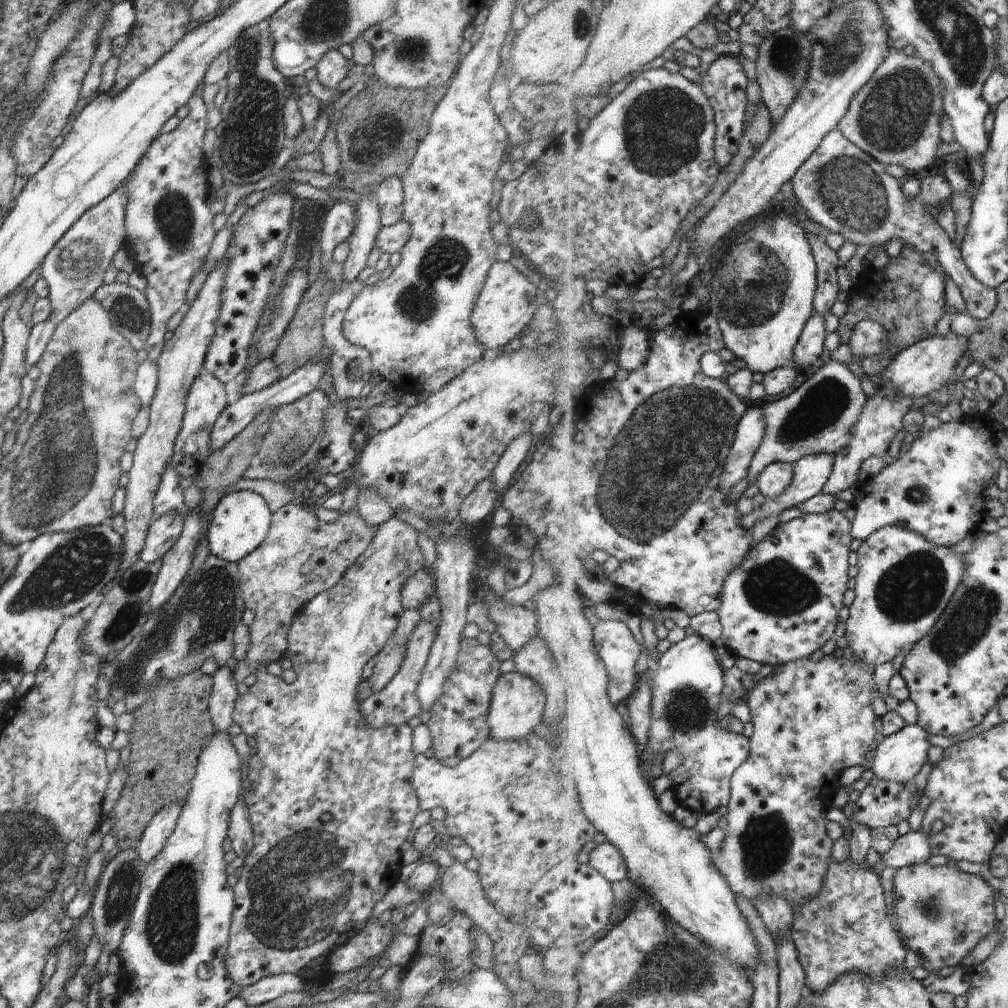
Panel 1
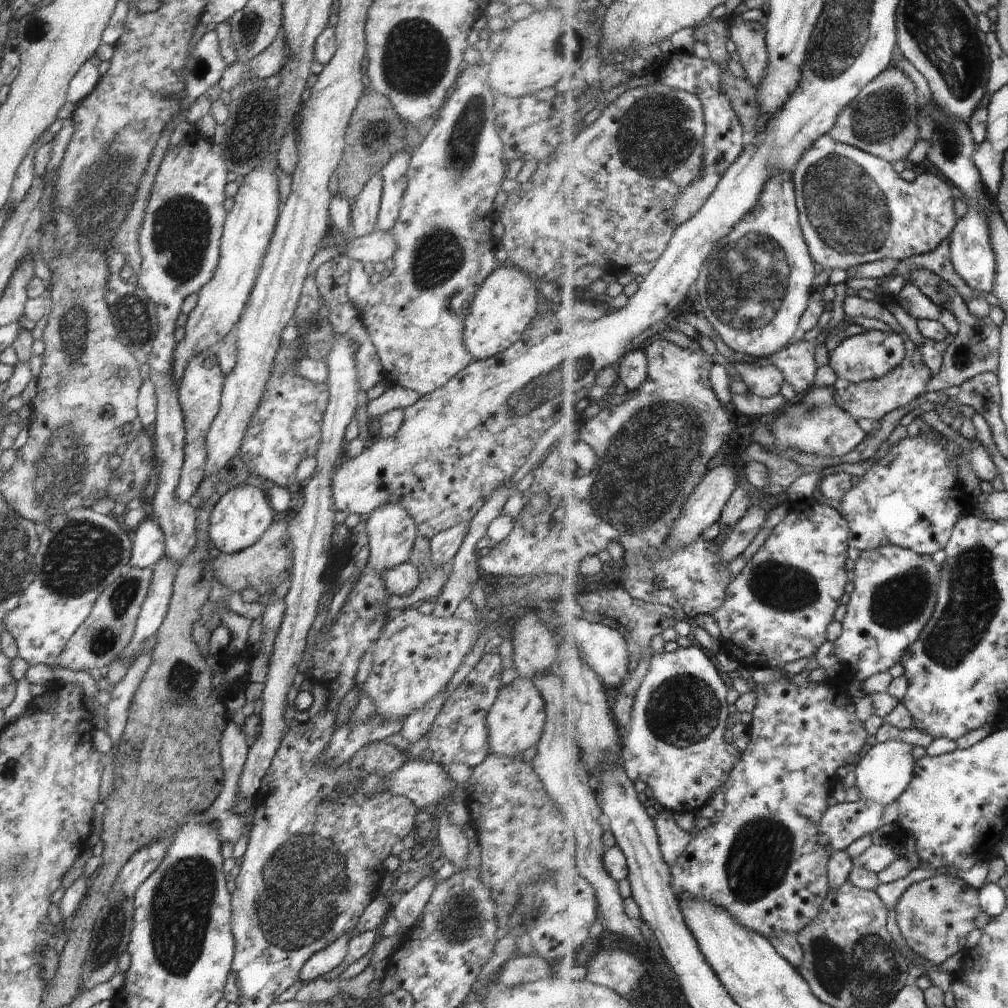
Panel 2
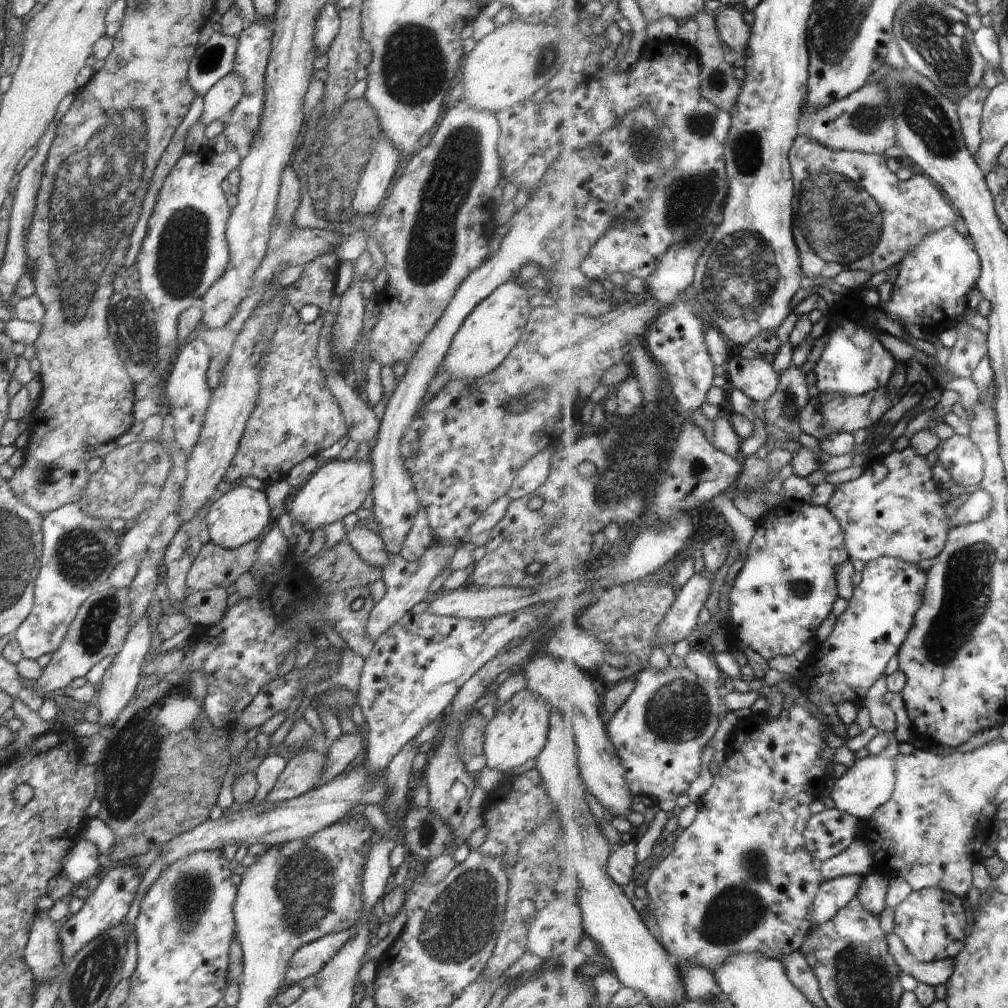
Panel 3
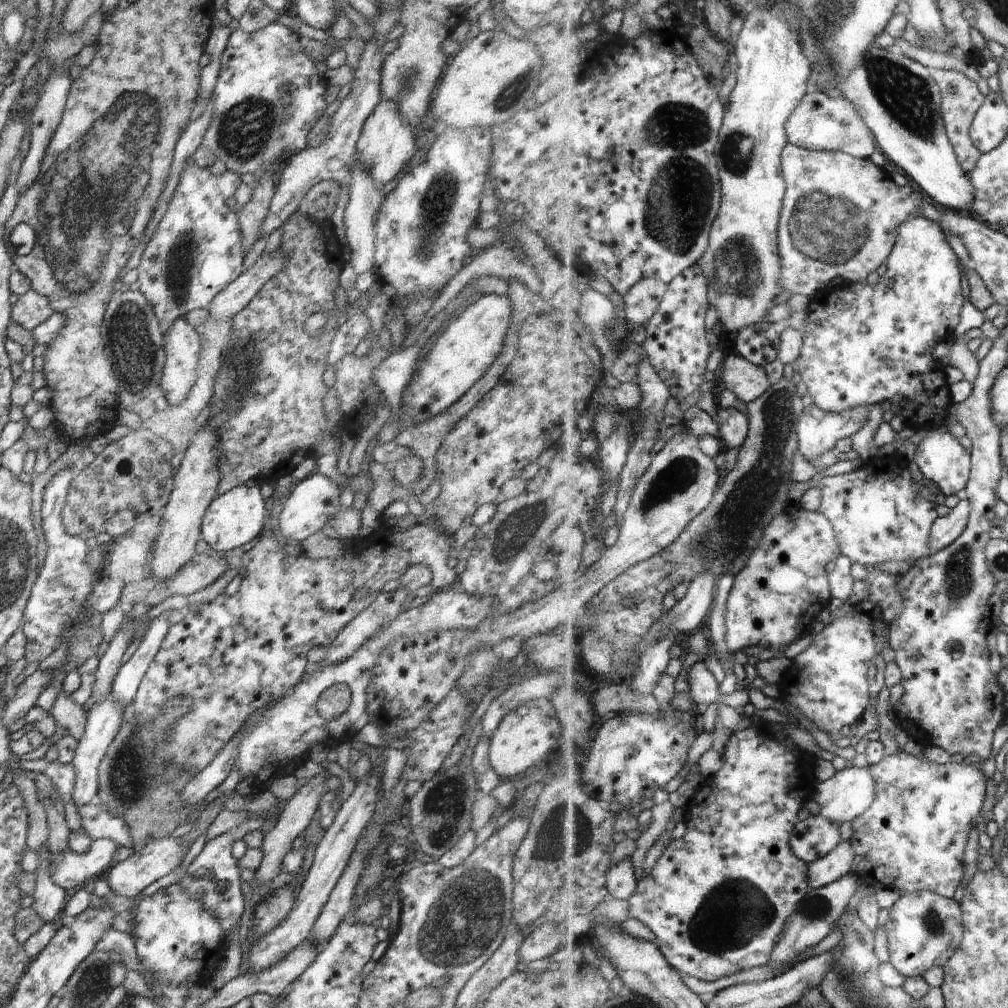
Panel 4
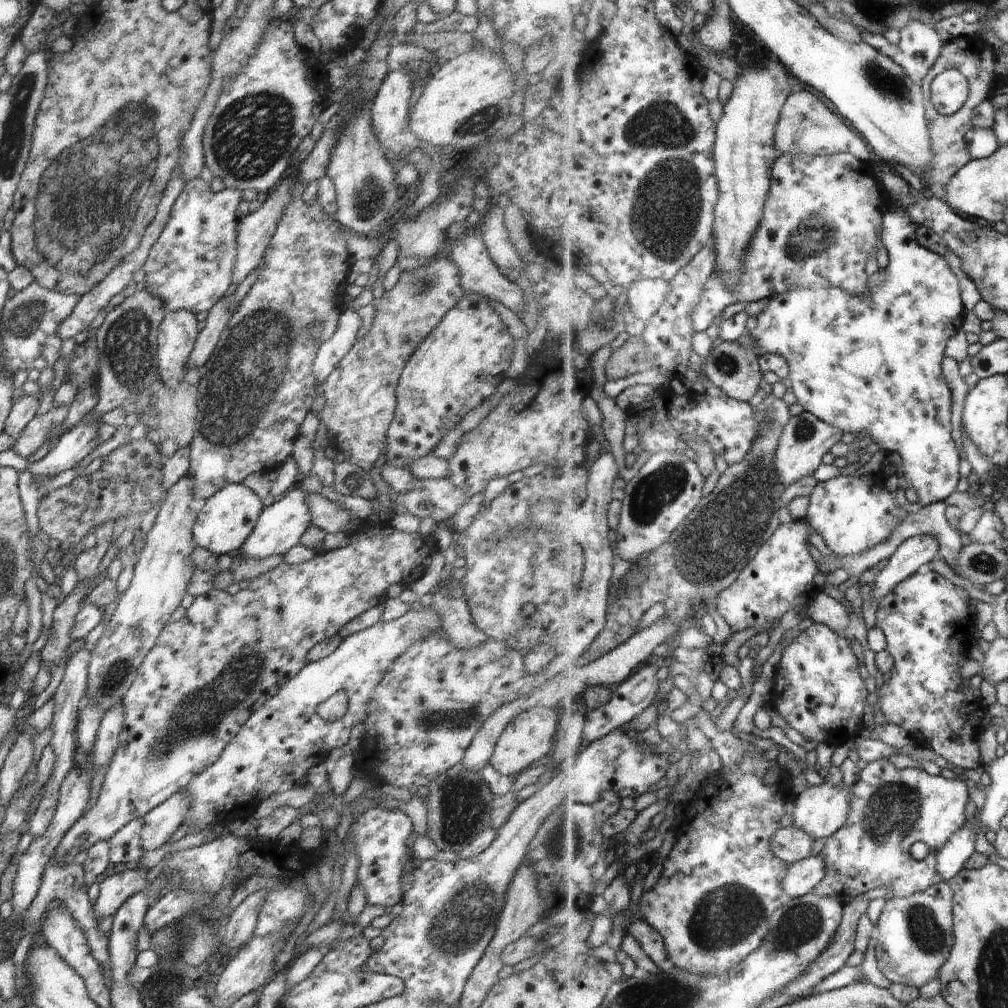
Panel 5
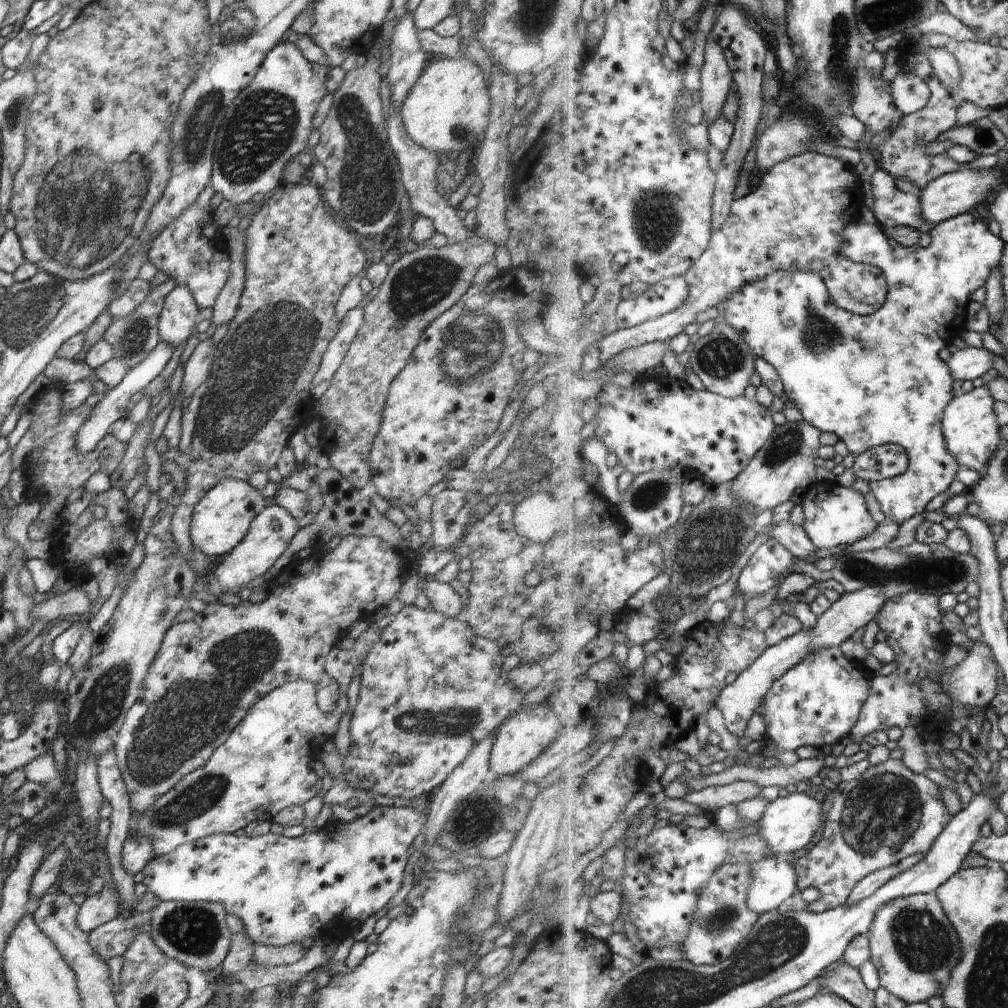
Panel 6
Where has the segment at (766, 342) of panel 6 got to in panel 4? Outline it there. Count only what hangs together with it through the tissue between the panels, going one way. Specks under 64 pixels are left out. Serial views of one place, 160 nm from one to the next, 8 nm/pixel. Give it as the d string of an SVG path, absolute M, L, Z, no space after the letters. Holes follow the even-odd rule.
M910 217L901 226L901 235L898 239L897 246L890 255L887 263L887 272L884 274L880 282L876 286L868 283L847 284L839 288L830 288L819 293L820 300L814 300L809 310L809 324L802 330L804 342L801 357L798 360L797 370L802 374L803 381L808 386L809 394L814 398L822 408L827 411L842 412L853 410L854 407L872 407L875 404L882 404L887 408L892 408L894 416L902 416L906 420L906 426L914 428L916 433L919 430L927 431L927 435L918 446L916 452L916 462L922 470L925 477L936 482L940 486L941 492L946 496L958 494L966 489L969 485L971 474L973 471L973 454L964 448L964 444L960 442L958 437L953 436L949 431L944 432L945 423L953 416L954 402L952 401L952 390L950 390L950 382L944 368L940 366L938 360L933 358L932 348L934 348L942 340L953 338L957 332L958 325L962 318L962 311L967 301L964 297L964 288L962 288L962 266L960 265L960 256L956 254L956 250L950 246L946 231L938 222L929 220L927 217Z

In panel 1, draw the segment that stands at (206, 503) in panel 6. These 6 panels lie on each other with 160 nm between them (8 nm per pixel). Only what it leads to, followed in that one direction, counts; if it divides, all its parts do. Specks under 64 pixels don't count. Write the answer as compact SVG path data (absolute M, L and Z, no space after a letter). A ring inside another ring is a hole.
M249 489L223 496L211 512L205 534L211 554L237 563L263 543L271 527L271 516L264 498Z

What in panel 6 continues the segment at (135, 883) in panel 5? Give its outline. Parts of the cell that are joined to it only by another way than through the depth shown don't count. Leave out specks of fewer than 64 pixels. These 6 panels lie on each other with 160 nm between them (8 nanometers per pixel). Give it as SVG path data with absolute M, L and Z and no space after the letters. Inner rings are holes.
M104 885L100 892L86 896L77 912L78 926L90 934L104 923L119 916L117 896Z

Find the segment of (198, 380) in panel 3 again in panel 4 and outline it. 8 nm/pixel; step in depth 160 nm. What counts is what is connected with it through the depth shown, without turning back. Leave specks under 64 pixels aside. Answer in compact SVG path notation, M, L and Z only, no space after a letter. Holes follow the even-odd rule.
M178 318L165 332L166 358L159 383L170 406L178 406L196 380L202 349L200 336L185 318Z

